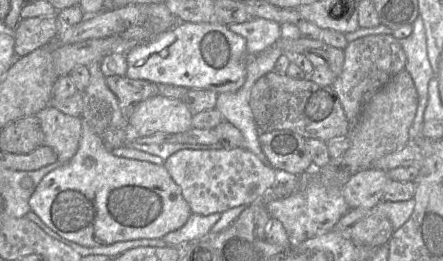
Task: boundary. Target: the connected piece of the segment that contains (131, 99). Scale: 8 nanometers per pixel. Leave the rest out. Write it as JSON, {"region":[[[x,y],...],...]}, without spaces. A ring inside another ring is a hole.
{"region":[[[126,76],[107,77],[106,84],[116,96],[121,112],[127,120],[140,102],[159,94],[157,84]]]}

